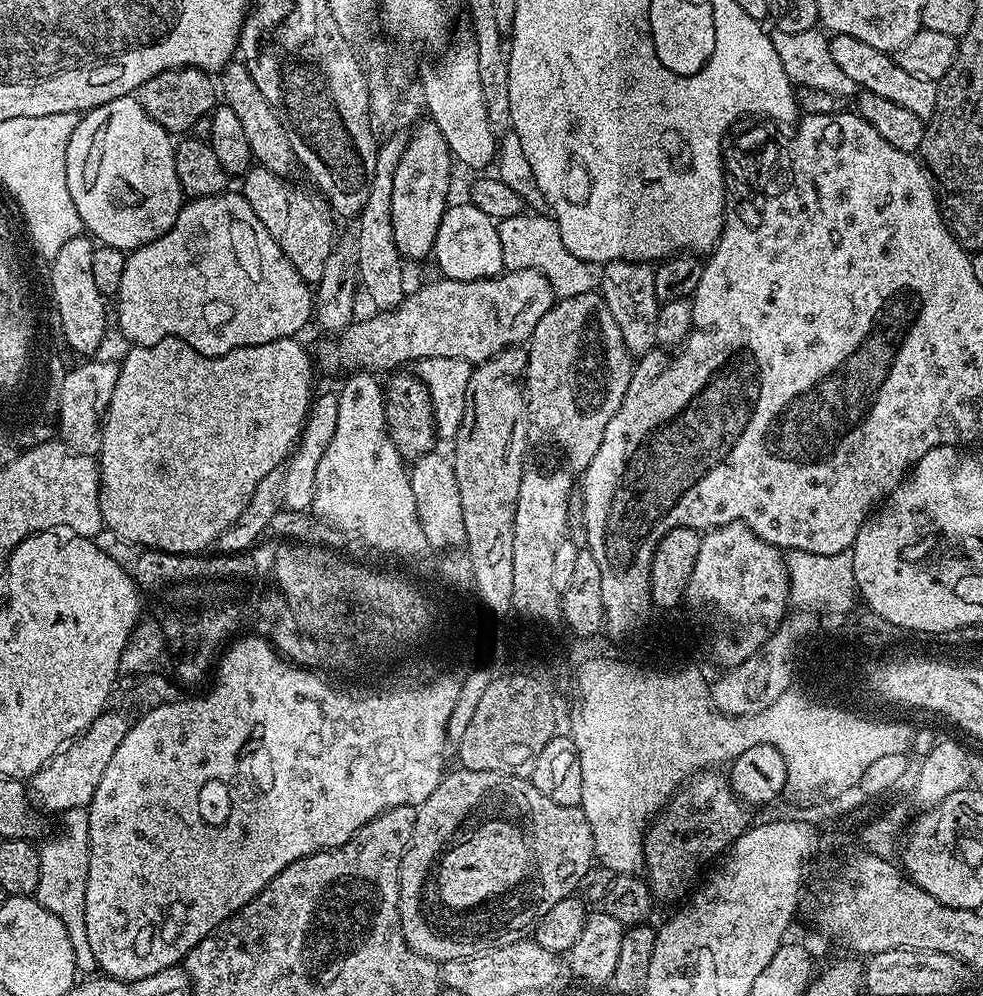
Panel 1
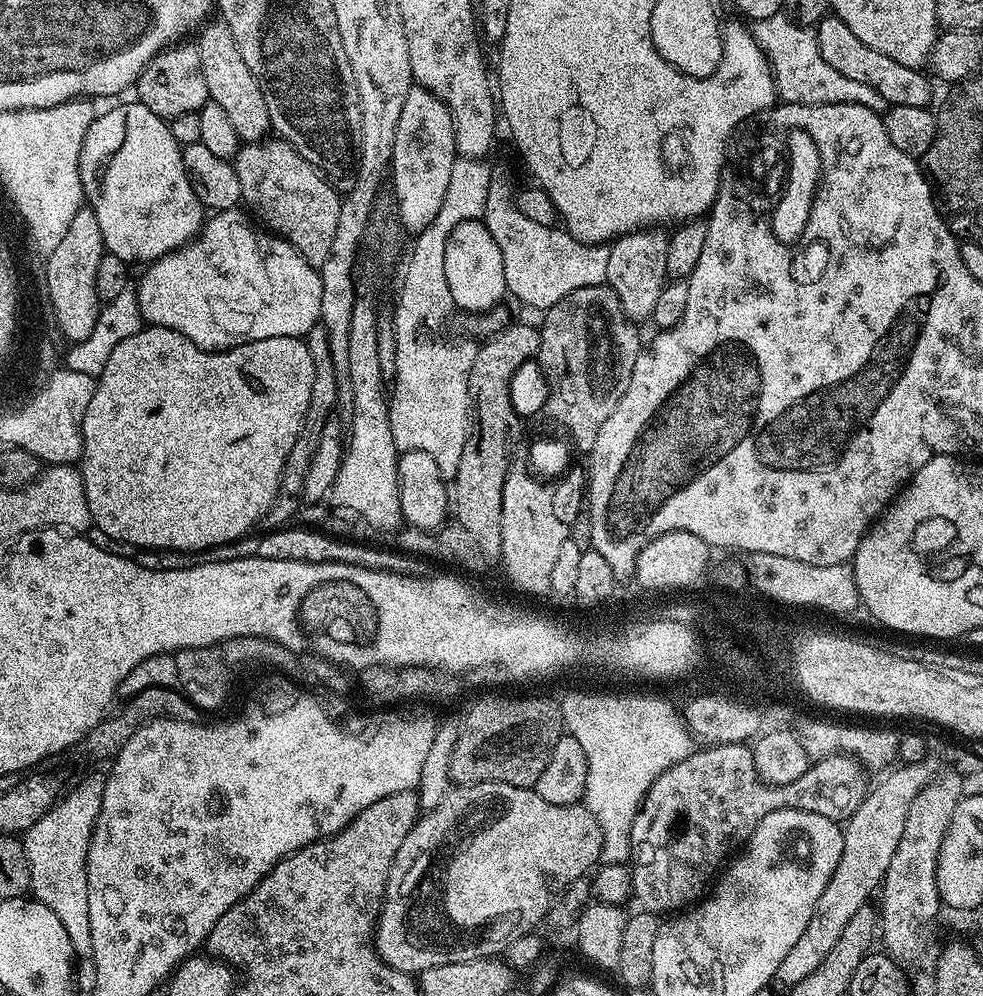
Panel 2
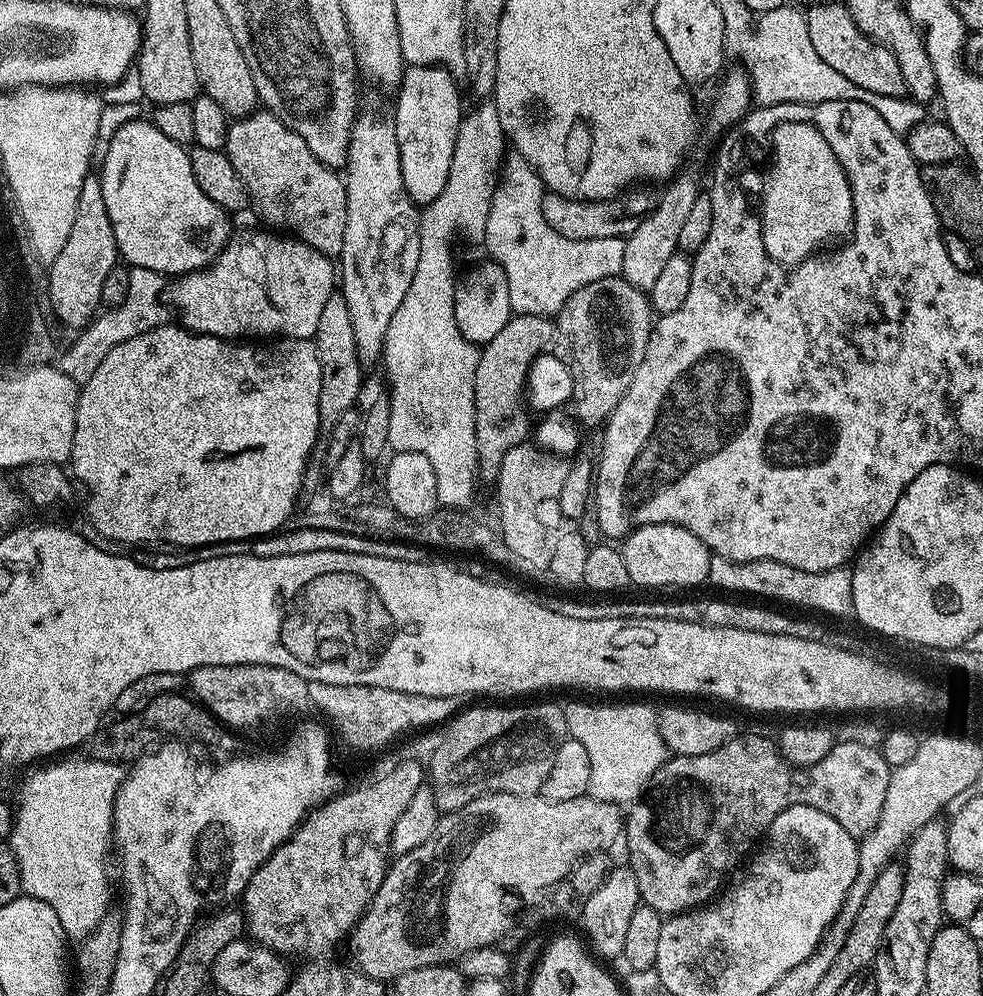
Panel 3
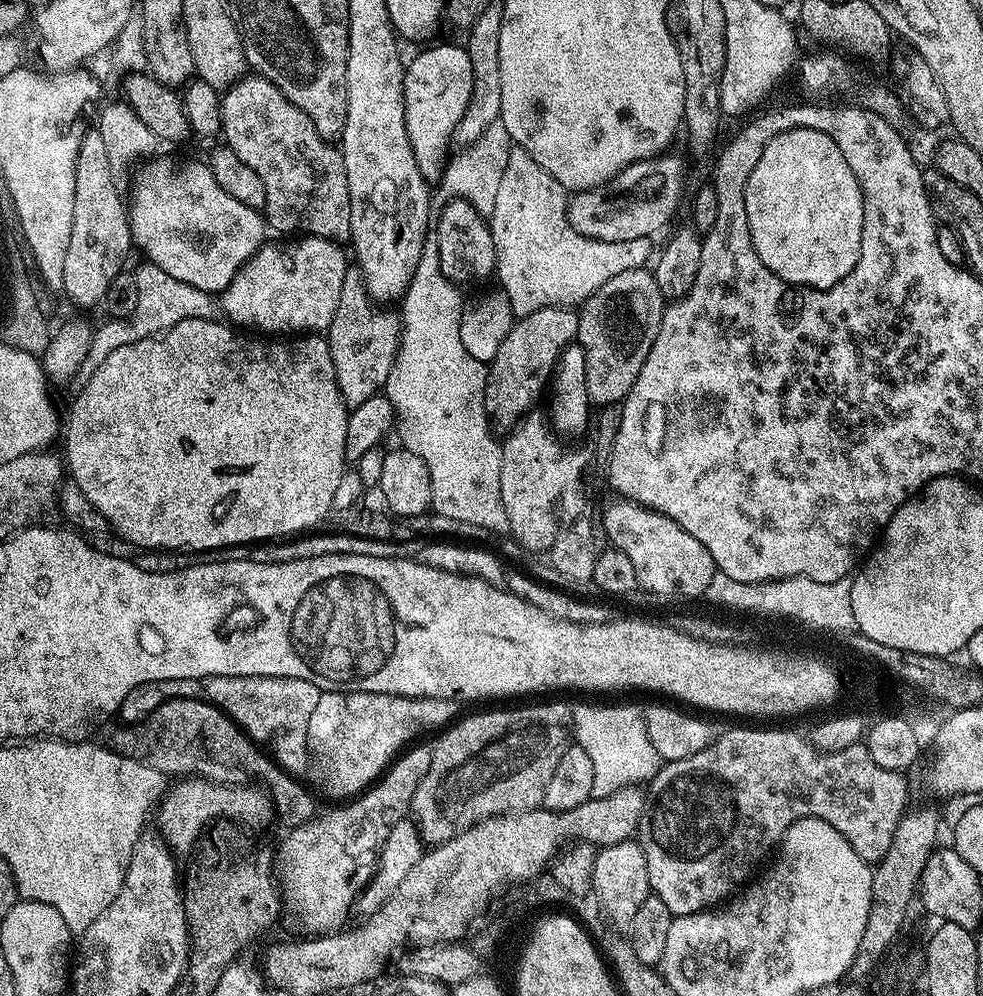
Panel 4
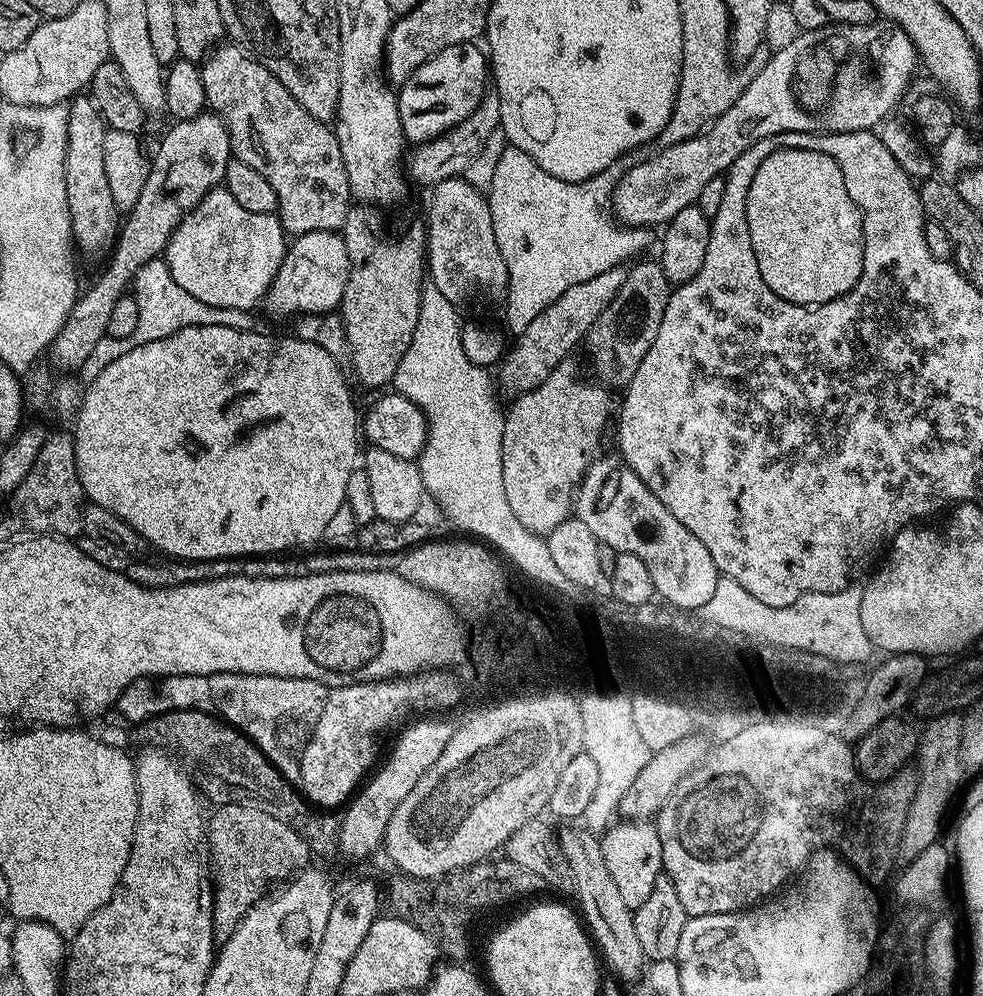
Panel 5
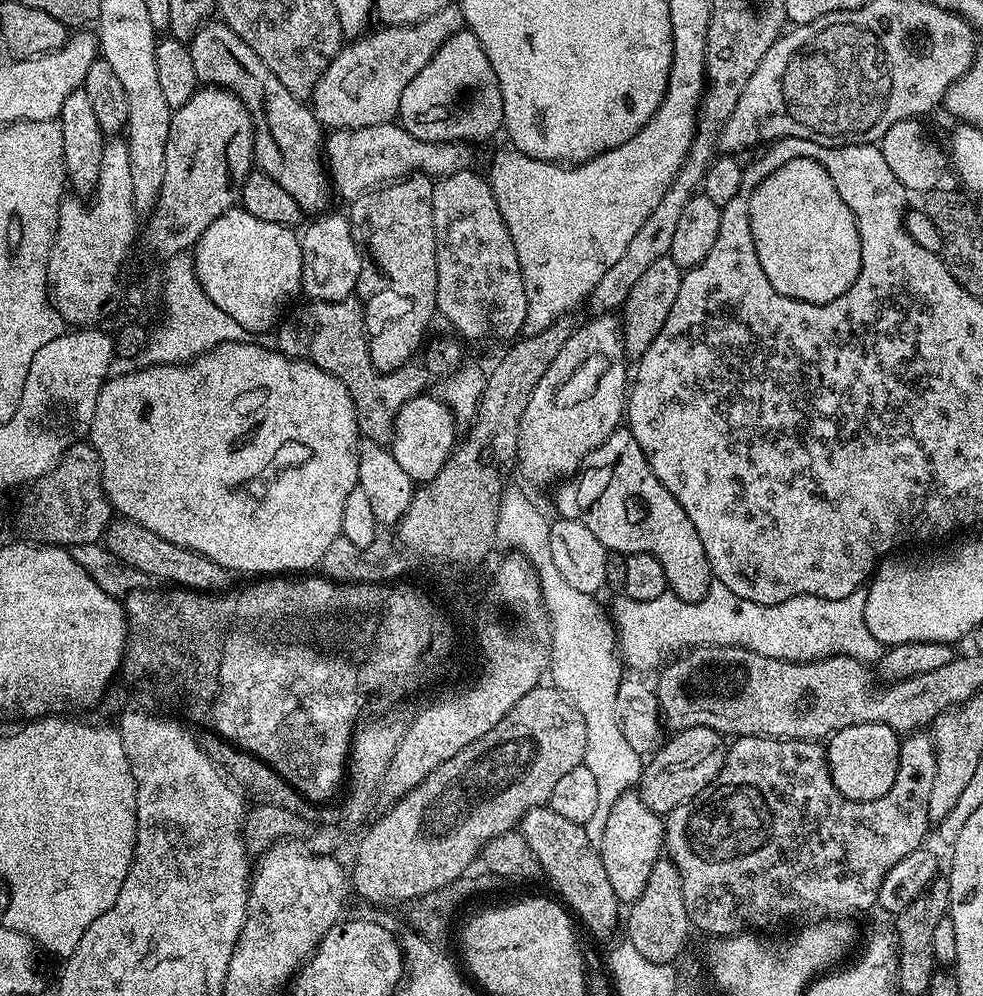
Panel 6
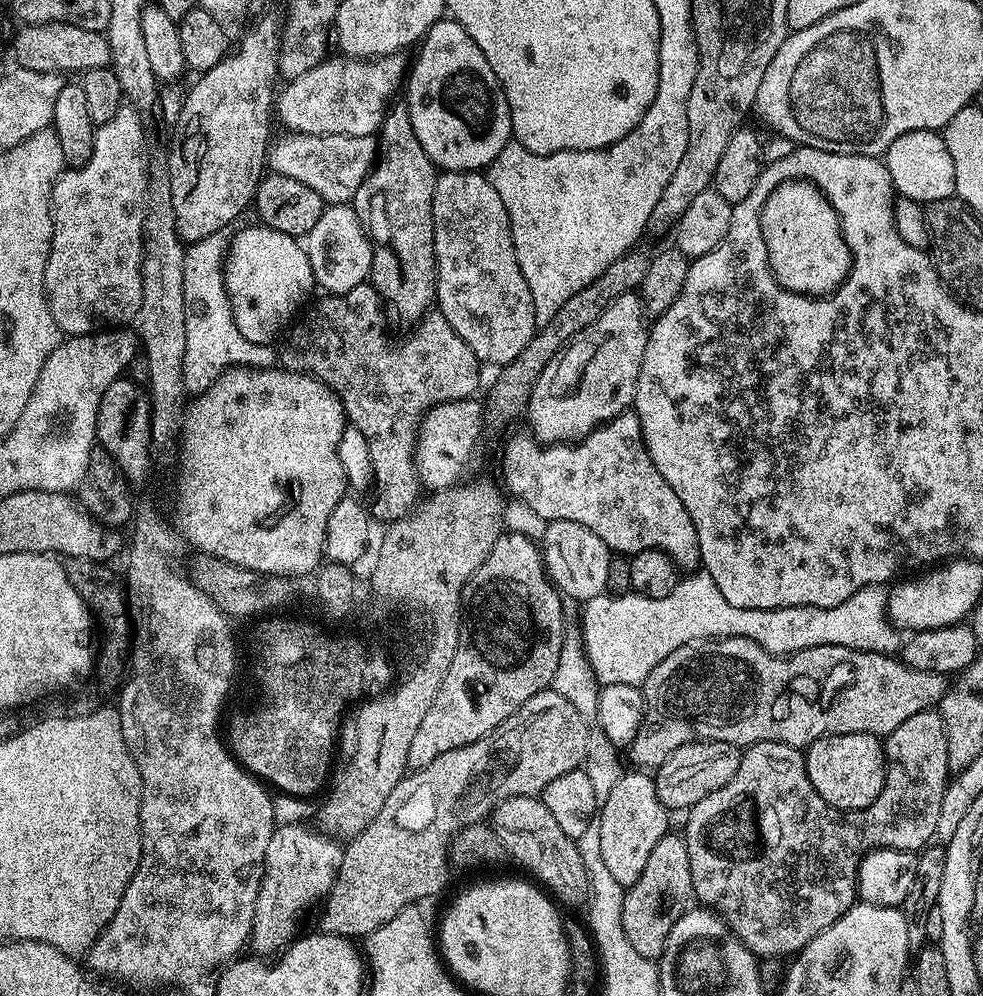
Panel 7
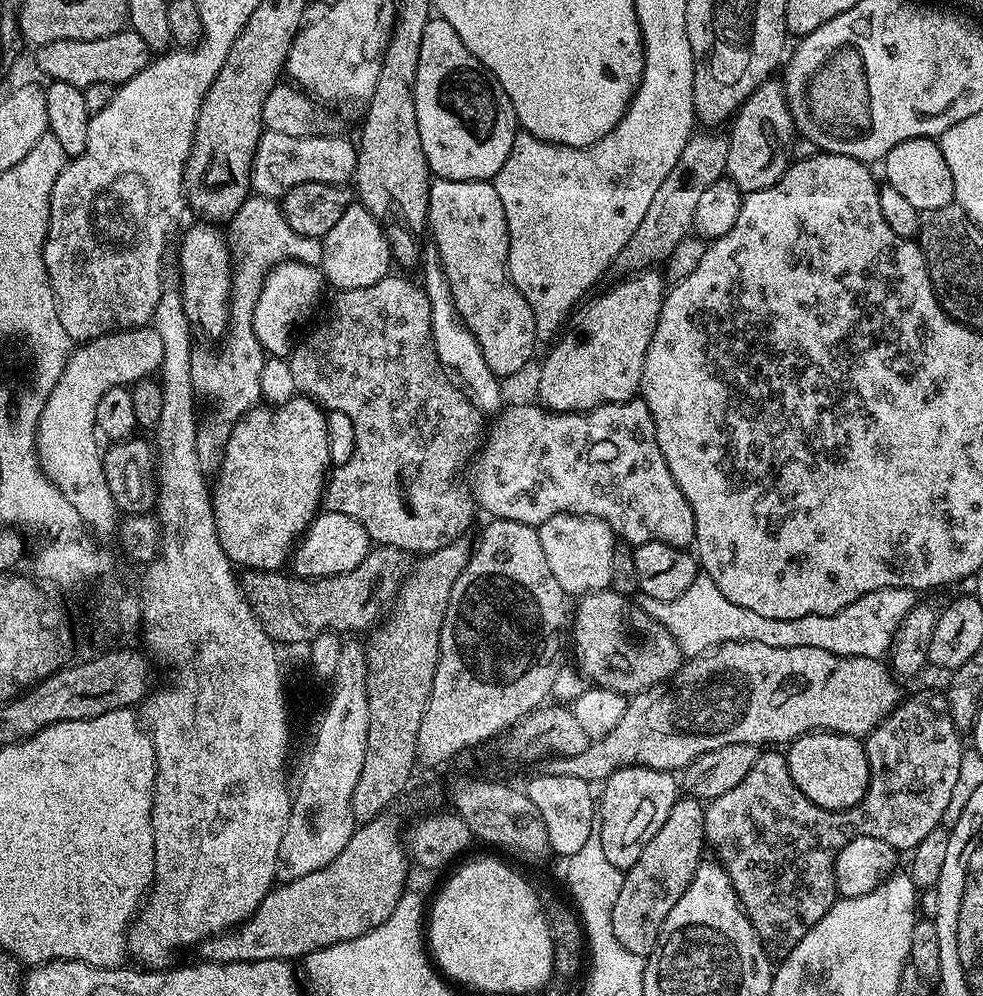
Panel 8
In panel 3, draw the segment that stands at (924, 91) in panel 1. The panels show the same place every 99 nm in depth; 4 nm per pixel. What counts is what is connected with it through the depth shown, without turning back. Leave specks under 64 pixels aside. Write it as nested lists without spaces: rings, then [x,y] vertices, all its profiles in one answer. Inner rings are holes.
[[[842,2],[816,4],[812,9],[807,9],[806,31],[810,33],[810,43],[818,58],[822,58],[822,62],[827,62],[833,70],[838,70],[838,74],[850,78],[854,86],[887,96],[904,96],[907,93],[906,78],[902,78],[898,58],[894,58],[885,44],[879,44],[860,30],[858,22],[854,22],[850,10]]]

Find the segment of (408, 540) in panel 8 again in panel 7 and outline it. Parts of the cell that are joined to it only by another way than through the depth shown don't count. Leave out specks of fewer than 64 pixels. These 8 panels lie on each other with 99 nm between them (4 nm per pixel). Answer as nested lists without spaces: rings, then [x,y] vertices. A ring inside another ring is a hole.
[[[371,282],[354,286],[354,290],[346,290],[346,294],[324,294],[321,297],[316,305],[313,303],[291,325],[287,333],[288,341],[284,349],[281,347],[278,352],[279,363],[290,372],[313,376],[330,386],[330,390],[334,390],[342,402],[345,417],[354,418],[355,423],[363,427],[366,446],[370,446],[376,492],[376,497],[370,503],[371,515],[383,522],[401,520],[416,507],[422,496],[420,475],[416,473],[416,435],[420,433],[420,423],[435,404],[475,397],[480,388],[481,362],[474,350],[470,350],[470,346],[466,346],[466,342],[454,334],[454,326],[446,322],[439,310],[425,312],[419,323],[409,331],[413,332],[401,344],[395,344],[388,337],[388,324],[384,321],[384,298]]]

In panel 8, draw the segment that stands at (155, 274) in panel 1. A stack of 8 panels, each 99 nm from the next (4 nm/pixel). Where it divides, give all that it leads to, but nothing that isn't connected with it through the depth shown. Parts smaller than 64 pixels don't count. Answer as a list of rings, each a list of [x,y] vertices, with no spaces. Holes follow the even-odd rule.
[[[359,202],[349,204],[346,214],[338,218],[338,222],[322,237],[322,258],[319,267],[325,281],[333,284],[333,289],[361,288],[362,286],[374,286],[383,276],[389,275],[393,267],[392,248],[388,245],[388,236],[384,233],[384,225],[365,205]]]

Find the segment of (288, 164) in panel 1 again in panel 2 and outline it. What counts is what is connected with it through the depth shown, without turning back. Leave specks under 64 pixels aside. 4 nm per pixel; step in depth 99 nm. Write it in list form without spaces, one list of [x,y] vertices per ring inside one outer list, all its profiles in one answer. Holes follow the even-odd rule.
[[[219,18],[209,19],[199,29],[194,43],[198,50],[198,58],[202,58],[202,78],[206,78],[208,99],[222,106],[222,111],[227,114],[242,142],[265,139],[272,132],[270,110],[266,110],[262,86],[258,78],[250,74],[250,66],[246,66],[246,61],[242,59],[242,53],[238,51],[238,42],[234,42],[230,26],[226,26],[226,22]]]

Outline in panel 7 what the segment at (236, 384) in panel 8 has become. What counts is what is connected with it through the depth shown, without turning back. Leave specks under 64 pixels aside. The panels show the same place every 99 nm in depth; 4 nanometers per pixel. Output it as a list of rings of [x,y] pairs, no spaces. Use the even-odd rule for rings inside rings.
[[[227,231],[215,232],[185,247],[182,266],[182,290],[186,302],[186,354],[184,355],[184,386],[209,388],[229,368],[271,368],[277,363],[275,347],[242,338],[236,325],[228,291],[224,285],[224,262],[230,236]]]

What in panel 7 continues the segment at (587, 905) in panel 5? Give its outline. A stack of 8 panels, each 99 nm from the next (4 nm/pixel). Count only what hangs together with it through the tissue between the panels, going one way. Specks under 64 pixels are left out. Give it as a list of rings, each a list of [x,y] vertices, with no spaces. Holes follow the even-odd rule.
[[[522,795],[507,799],[492,812],[490,826],[498,834],[505,853],[526,869],[532,870],[537,877],[534,878],[543,887],[548,886],[553,892],[551,895],[559,903],[583,905],[587,901],[589,878],[580,847],[577,841],[559,829],[558,822],[551,817],[543,799]]]

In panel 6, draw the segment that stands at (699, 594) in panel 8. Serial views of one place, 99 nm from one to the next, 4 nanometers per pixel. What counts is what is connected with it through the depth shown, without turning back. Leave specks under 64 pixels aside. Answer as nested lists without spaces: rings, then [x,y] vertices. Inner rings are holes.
[[[713,583],[707,594],[698,602],[686,602],[678,598],[671,590],[658,598],[650,598],[650,602],[634,602],[627,598],[619,598],[610,607],[610,619],[614,625],[618,656],[625,665],[633,668],[633,673],[644,674],[659,669],[673,655],[672,648],[679,644],[684,646],[730,646],[745,648],[754,654],[762,654],[775,660],[821,660],[823,656],[849,656],[869,666],[875,665],[885,654],[885,645],[870,634],[866,627],[866,591],[856,588],[854,594],[846,594],[846,598],[818,598],[817,596],[795,596],[781,604],[759,604],[738,598],[726,586]]]

